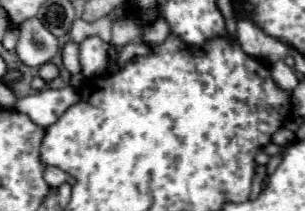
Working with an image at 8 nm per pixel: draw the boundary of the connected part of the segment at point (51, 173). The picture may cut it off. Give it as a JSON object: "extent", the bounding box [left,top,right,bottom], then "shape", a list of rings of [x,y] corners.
{"extent":[44,166,68,188],"shape":[[[48,166],[46,172],[44,172],[44,180],[50,188],[60,188],[66,182],[66,178],[68,178],[68,174],[62,168],[56,168],[56,166]]]}

